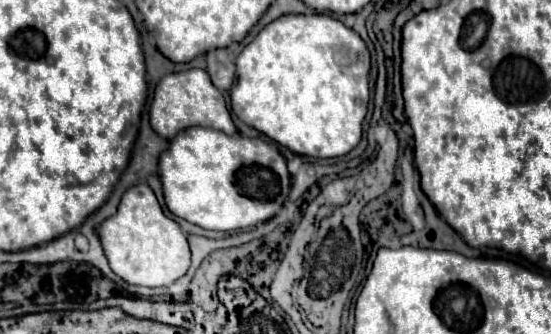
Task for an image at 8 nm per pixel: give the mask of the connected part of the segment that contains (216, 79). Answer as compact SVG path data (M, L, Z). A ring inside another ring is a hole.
M227 48L207 52L207 72L219 90L229 90L235 80L233 54Z

